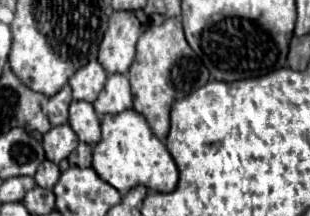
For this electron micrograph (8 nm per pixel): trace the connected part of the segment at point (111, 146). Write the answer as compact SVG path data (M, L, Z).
M125 110L121 114L107 114L101 120L103 138L93 148L93 168L95 172L117 188L121 194L127 194L131 188L143 184L155 192L173 192L179 180L177 166L165 148L165 144L151 132L147 120L135 112Z

